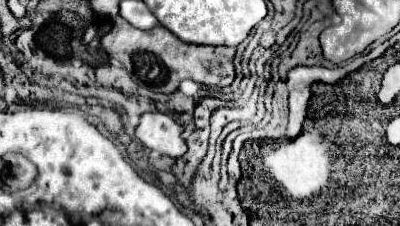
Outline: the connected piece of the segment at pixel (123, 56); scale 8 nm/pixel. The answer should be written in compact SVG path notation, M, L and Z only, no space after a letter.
M115 16L111 20L111 30L101 40L101 46L111 58L117 58L125 66L125 70L137 84L145 84L153 92L171 94L185 78L207 86L229 86L235 78L235 48L187 44L163 26L155 26L151 30L137 30L121 16Z

